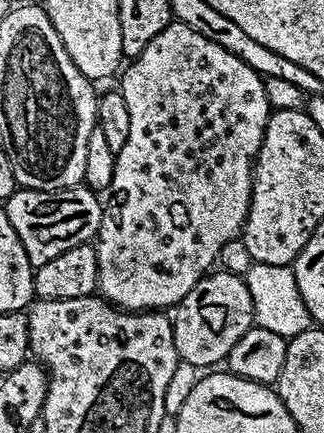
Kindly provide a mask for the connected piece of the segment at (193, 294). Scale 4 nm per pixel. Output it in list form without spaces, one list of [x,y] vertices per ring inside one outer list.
[[[206,273],[198,280],[185,299],[177,303],[172,315],[177,357],[198,368],[213,368],[216,362],[224,363],[233,345],[254,325],[251,294],[244,277],[240,273],[213,273]]]

